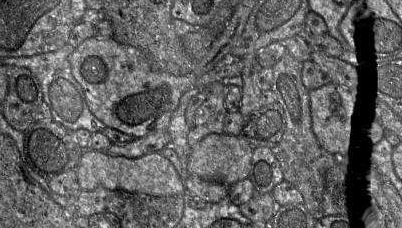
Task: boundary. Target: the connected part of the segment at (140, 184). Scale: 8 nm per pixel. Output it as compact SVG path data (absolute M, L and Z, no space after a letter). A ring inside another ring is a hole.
M87 149L76 168L81 190L105 188L123 190L151 196L184 196L185 182L182 181L173 164L158 152L146 154L139 158L112 156L106 151Z

